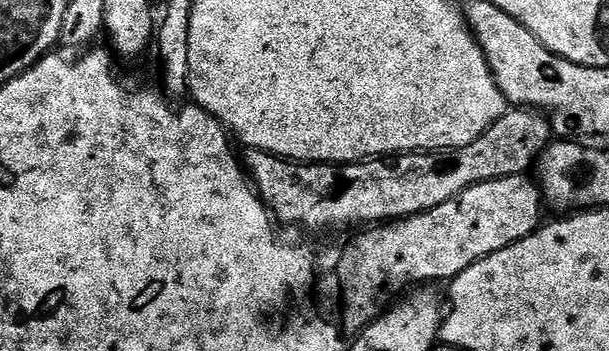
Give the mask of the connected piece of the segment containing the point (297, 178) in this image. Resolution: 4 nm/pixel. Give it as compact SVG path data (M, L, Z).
M511 107L501 115L473 143L460 149L432 151L430 153L401 153L386 159L354 161L351 165L316 165L284 161L272 153L252 149L245 157L245 168L253 175L253 185L264 205L271 210L274 220L287 225L300 225L311 233L323 233L326 229L343 229L346 225L367 227L372 223L402 221L418 213L429 211L441 203L449 203L461 191L477 183L485 183L502 177L517 177L532 168L539 154L551 144L552 122L542 112L526 107Z

